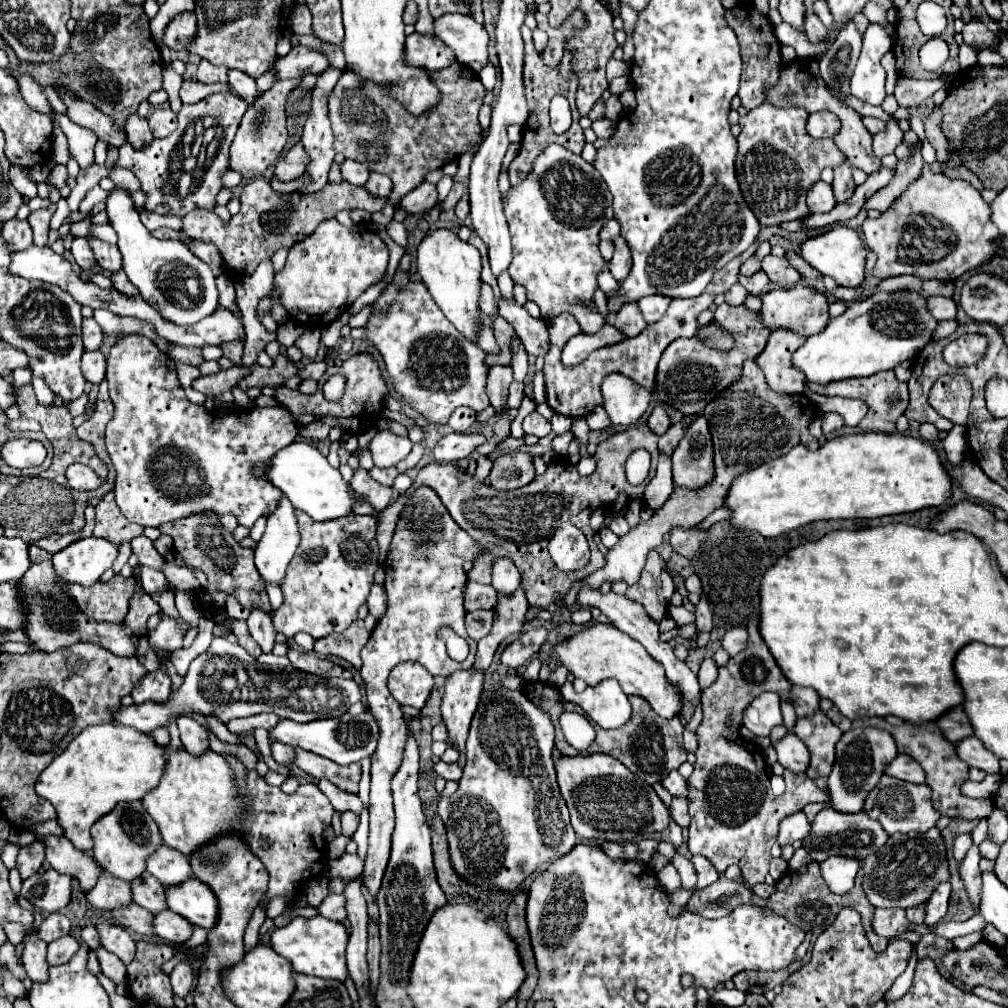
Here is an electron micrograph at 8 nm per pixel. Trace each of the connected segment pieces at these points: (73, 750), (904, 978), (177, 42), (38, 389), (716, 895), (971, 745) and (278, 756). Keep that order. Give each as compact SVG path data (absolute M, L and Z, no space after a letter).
M114 722L98 724L84 728L68 748L42 770L36 782L36 792L56 808L64 836L78 850L90 852L90 826L118 802L140 800L160 782L164 764L164 748L150 736Z
M916 952L912 954L912 960L908 960L908 968L904 970L904 974L896 980L896 984L888 990L888 994L884 996L884 1000L890 1004L890 1002L896 1002L896 1000L900 1000L906 992L908 992L908 988L912 986L912 978L914 978L914 968L916 968Z
M182 14L168 24L168 28L164 32L164 44L174 50L186 50L190 40L194 40L194 36L198 36L196 16Z
M33 376L32 387L38 401L45 406L51 406L54 403L54 394L41 378Z
M720 878L714 884L696 890L686 906L702 918L714 920L730 914L736 906L740 906L742 892L748 892L742 890L742 884L736 884L728 878Z
M968 736L966 740L960 740L956 744L956 754L968 766L982 768L984 772L998 772L1000 770L998 758L992 752L986 752L986 748L982 748L982 742L976 740L976 736Z
M274 740L274 742L272 742L272 756L274 756L274 760L276 760L278 764L290 766L290 764L292 764L292 758L294 758L294 750L292 750L290 746Z

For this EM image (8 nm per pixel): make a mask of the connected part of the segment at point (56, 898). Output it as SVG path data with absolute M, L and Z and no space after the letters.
M50 868L46 872L34 874L28 880L24 880L20 894L36 908L44 910L46 914L52 914L62 910L70 902L70 892L72 892L70 880L72 880L70 876L58 874L56 870Z

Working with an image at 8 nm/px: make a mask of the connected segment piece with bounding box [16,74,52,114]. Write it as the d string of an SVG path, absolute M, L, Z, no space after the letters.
M18 74L16 78L18 78L18 84L20 84L20 92L22 92L24 102L26 102L30 108L38 110L38 112L50 114L50 112L52 112L52 106L48 104L48 100L46 100L40 84L38 84L32 76L26 76L26 74Z

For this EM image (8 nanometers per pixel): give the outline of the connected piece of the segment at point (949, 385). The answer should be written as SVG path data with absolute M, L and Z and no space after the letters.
M944 376L930 390L930 406L954 424L966 426L972 392L964 376Z

